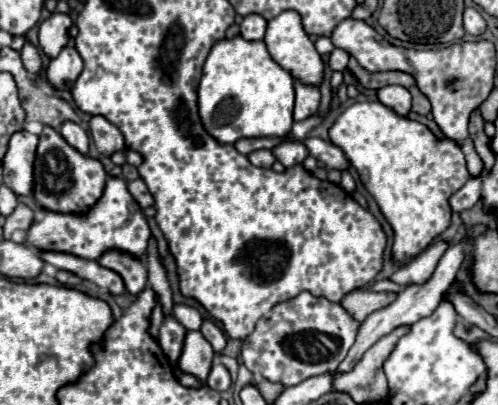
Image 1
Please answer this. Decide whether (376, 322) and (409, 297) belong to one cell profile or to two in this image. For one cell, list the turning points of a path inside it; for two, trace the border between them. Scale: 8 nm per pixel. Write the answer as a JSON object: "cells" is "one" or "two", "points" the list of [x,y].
{"cells":"one","points":[[375,320]]}

